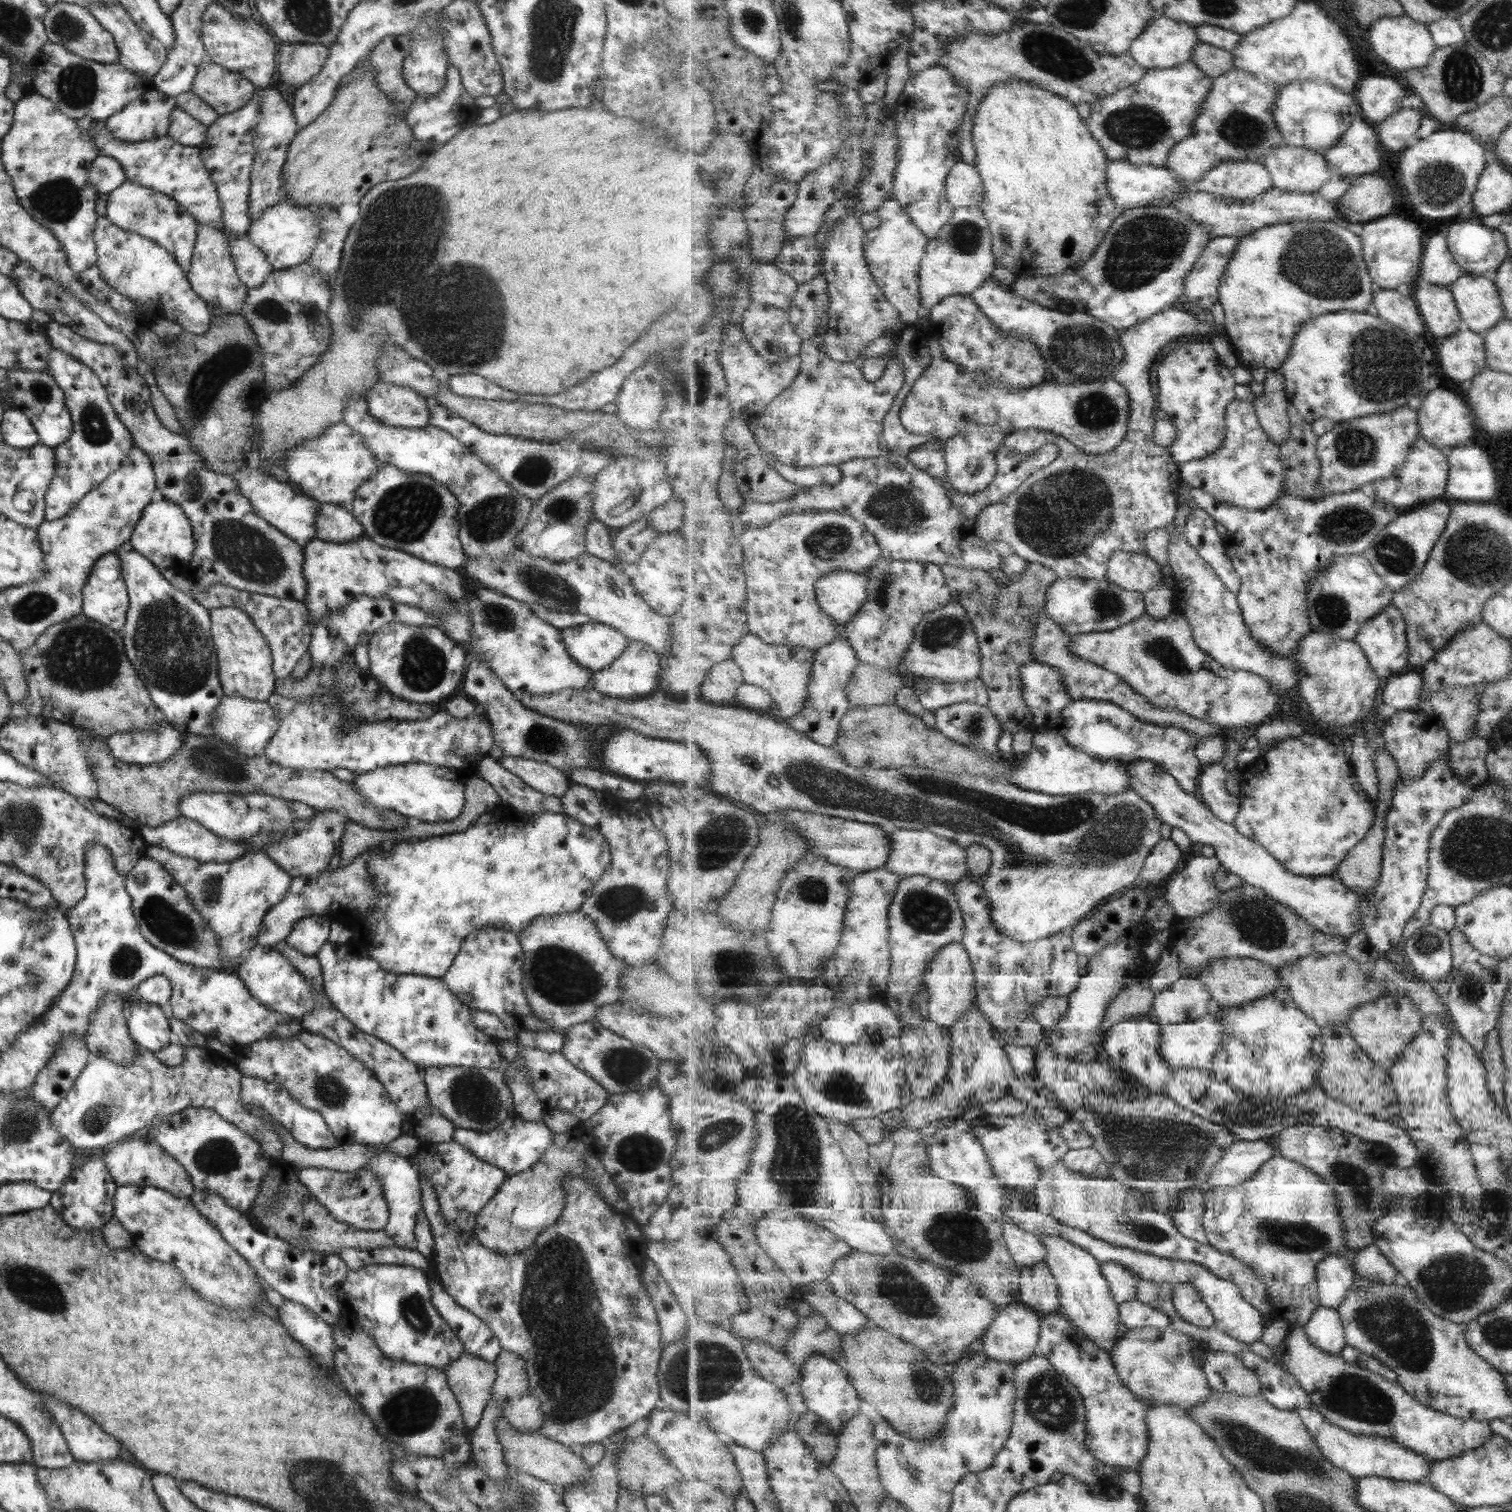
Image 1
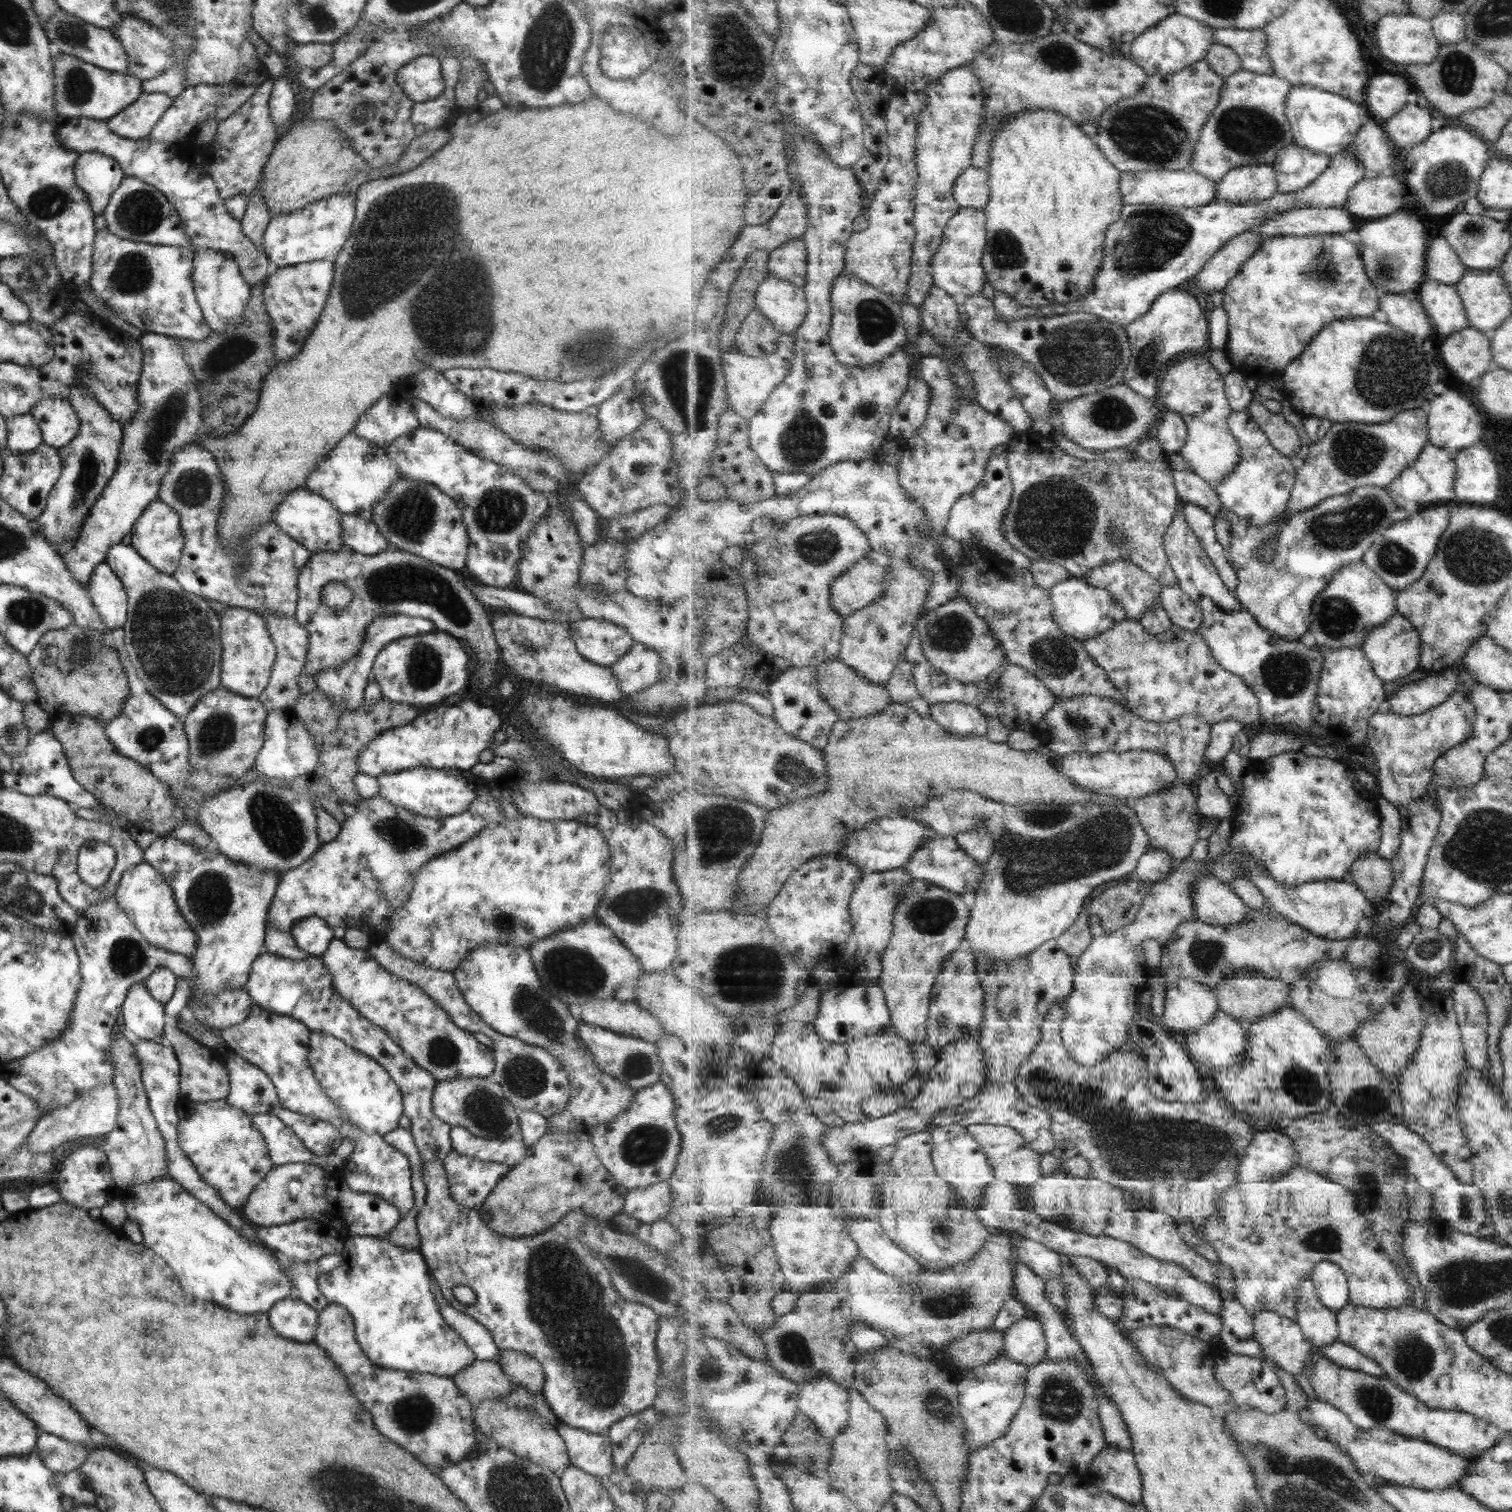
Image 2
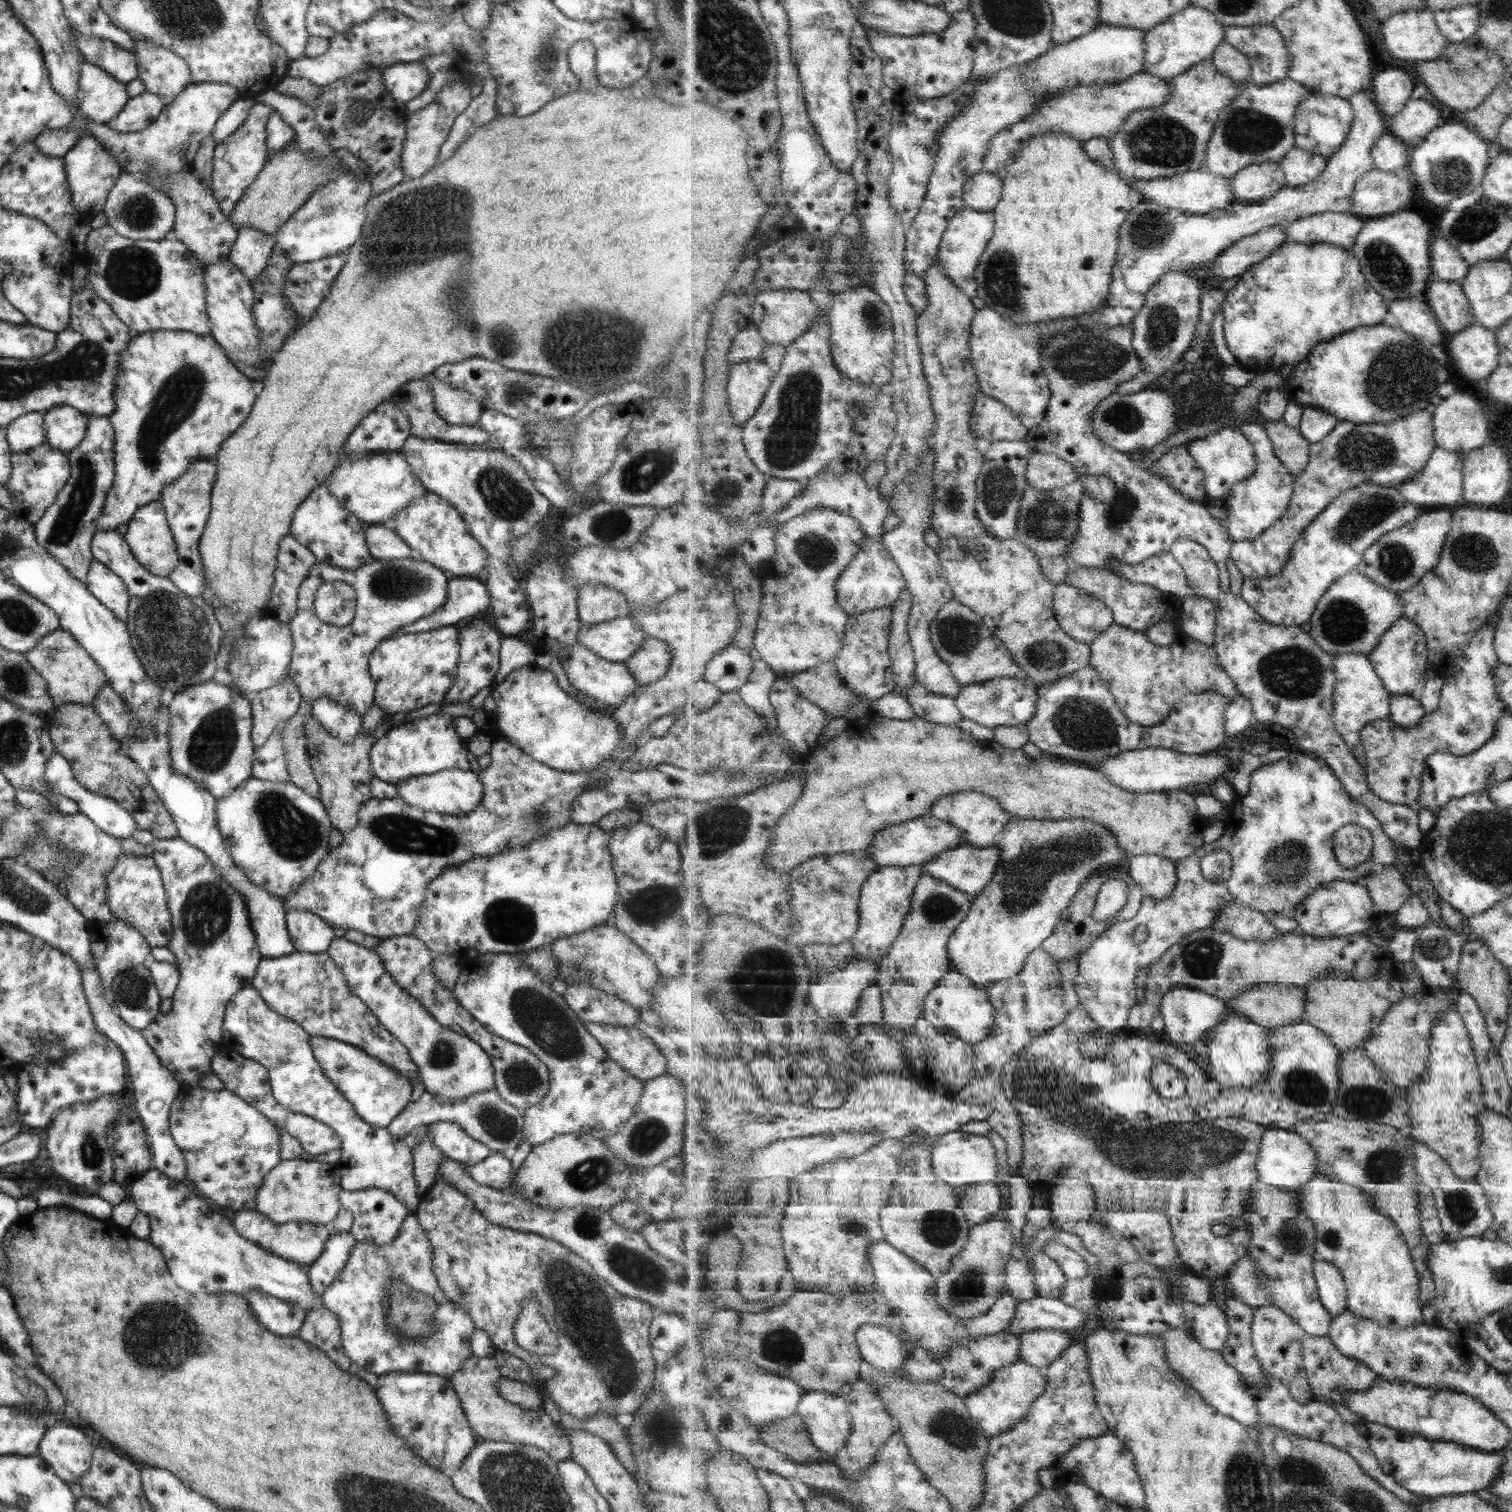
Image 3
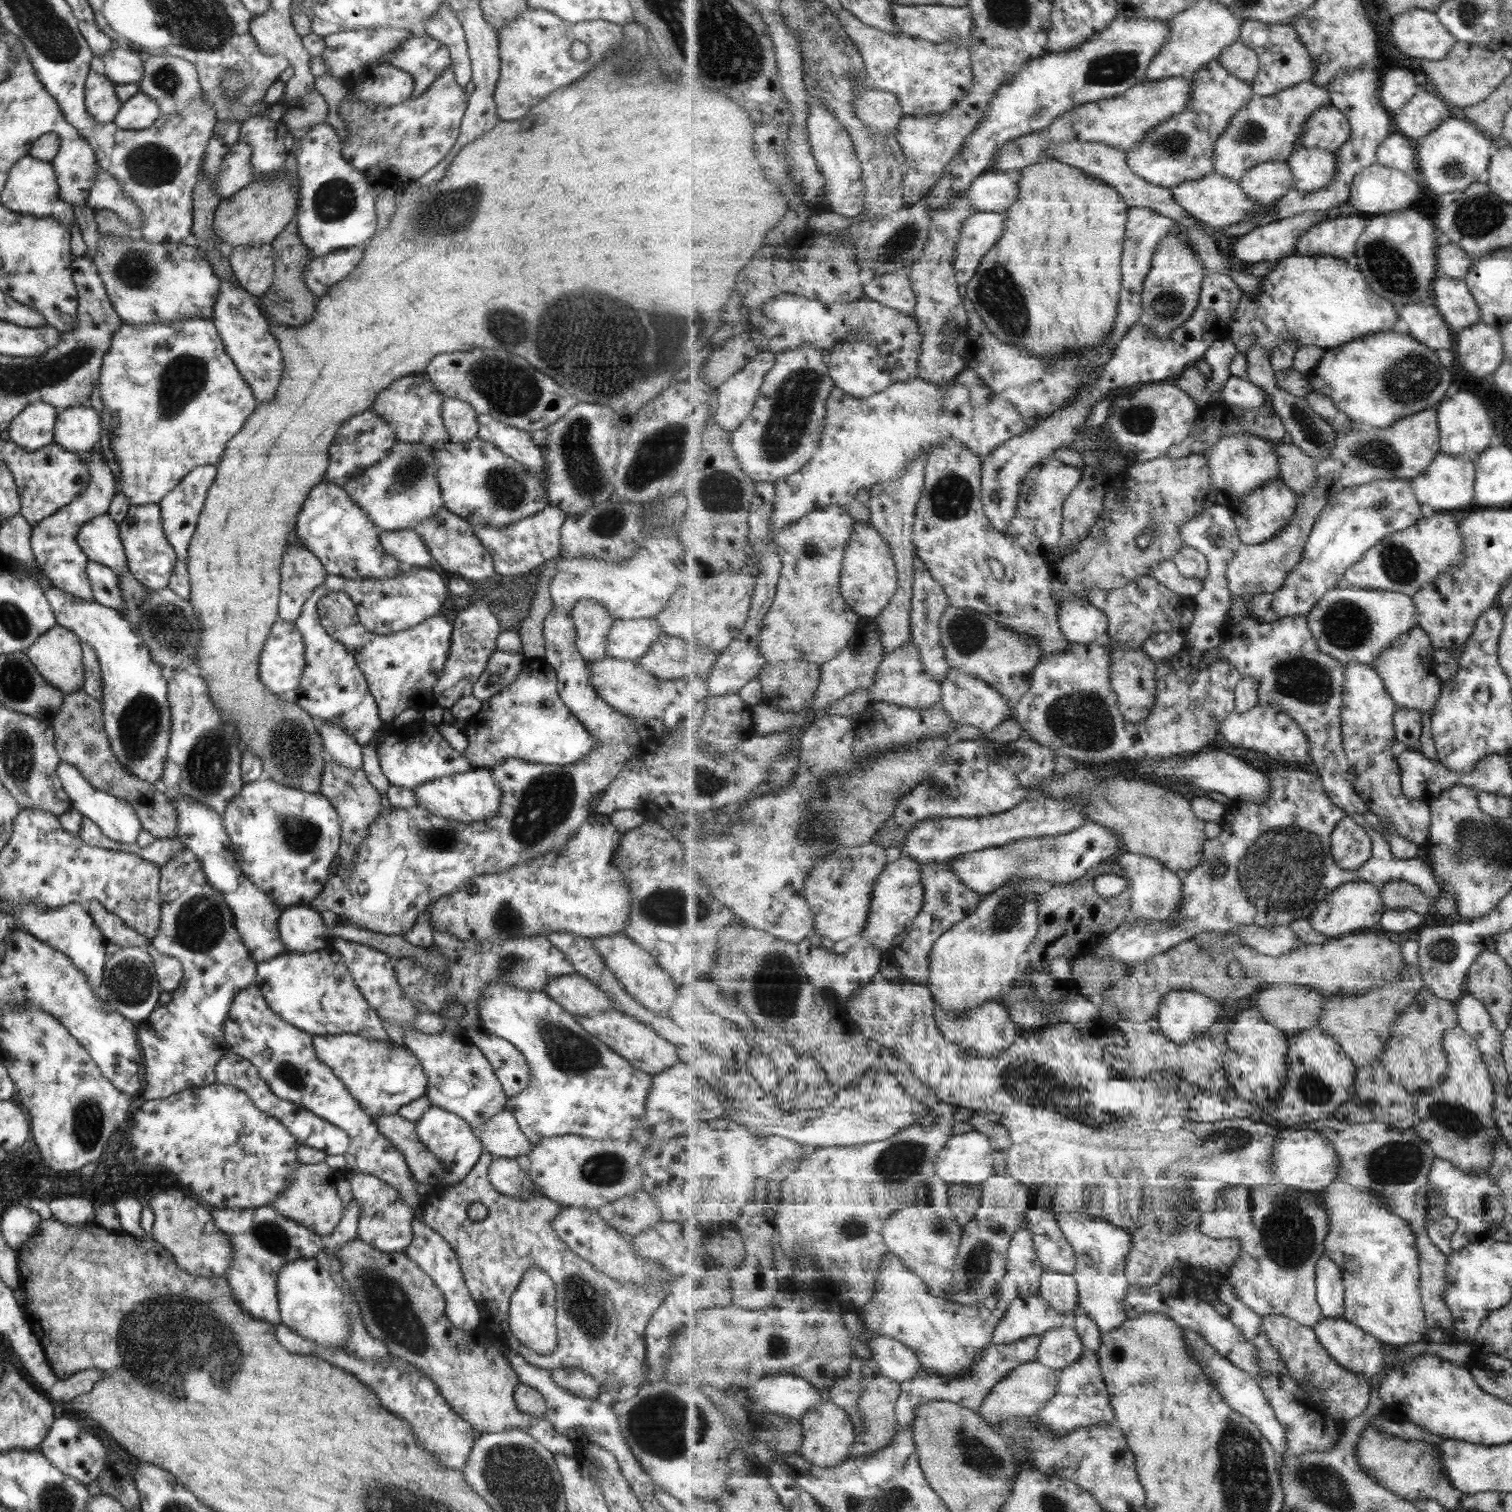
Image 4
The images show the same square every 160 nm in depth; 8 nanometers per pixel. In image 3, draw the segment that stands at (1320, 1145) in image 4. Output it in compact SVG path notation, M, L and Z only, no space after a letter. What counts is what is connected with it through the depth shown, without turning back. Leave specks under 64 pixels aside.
M1274 1127L1265 1131L1256 1167L1261 1181L1297 1193L1302 1186L1309 1184L1316 1177L1316 1173L1319 1173L1317 1162L1316 1150L1307 1139L1294 1130Z

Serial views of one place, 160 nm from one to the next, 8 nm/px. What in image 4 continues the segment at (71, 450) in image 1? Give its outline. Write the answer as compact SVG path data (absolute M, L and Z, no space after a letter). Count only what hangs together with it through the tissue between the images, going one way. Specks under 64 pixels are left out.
M99 447L81 455L82 463L89 473L88 485L69 504L39 521L30 530L30 549L42 574L59 590L78 600L94 600L91 585L86 575L88 558L81 552L74 536L83 521L108 514L109 502L115 496L113 474L105 465Z

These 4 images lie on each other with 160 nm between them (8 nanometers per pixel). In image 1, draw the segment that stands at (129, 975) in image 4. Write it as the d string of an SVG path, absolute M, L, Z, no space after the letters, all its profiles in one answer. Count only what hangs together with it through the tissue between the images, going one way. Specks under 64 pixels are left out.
M144 1000L129 1006L126 1027L135 1044L149 1051L164 1049L169 1042L169 1021L166 1010Z

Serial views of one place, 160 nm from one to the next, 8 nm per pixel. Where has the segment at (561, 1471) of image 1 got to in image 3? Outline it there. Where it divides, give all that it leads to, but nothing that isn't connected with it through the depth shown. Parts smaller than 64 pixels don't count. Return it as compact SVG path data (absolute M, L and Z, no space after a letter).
M490 1356L466 1358L457 1370L445 1378L459 1399L470 1429L484 1440L537 1447L557 1462L570 1459L572 1450L567 1434L544 1413L542 1408L524 1409L500 1397L496 1384L503 1376L498 1370L498 1365Z

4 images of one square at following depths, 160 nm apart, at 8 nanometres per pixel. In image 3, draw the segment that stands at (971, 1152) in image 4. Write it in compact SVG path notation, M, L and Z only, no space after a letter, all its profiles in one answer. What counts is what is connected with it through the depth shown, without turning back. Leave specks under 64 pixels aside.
M961 1130L937 1137L932 1150L932 1165L936 1175L958 1191L1000 1181L997 1173L997 1150L991 1140Z

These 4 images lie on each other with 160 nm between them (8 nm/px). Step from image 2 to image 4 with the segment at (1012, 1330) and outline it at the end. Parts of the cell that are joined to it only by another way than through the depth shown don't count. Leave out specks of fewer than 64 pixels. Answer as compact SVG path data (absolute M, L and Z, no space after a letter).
M1058 1326L1040 1336L1038 1361L1053 1370L1060 1370L1077 1362L1084 1353L1084 1343L1076 1328Z

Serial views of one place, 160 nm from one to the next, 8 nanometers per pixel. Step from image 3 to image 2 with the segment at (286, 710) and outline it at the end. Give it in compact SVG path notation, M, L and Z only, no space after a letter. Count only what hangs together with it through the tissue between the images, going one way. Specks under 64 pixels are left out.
M266 610L259 614L266 622L271 640L276 648L276 657L270 670L270 677L265 688L256 696L267 713L272 710L290 710L301 693L298 685L302 666L305 664L307 650L307 631L298 625L293 615L279 614L275 610Z

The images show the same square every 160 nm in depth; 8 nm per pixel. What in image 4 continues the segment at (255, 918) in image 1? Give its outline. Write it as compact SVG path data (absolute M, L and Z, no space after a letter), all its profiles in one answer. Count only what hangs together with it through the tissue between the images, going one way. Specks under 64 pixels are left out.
M183 848L183 851L160 868L158 893L160 919L155 936L150 938L150 942L157 952L176 958L181 963L183 974L176 990L171 992L171 1000L163 1005L157 1004L145 1020L136 1024L136 1037L142 1054L142 1078L146 1079L140 1096L151 1100L167 1098L185 1089L216 1082L214 1068L226 1052L223 1021L234 995L239 989L253 984L256 975L256 962L249 958L247 949L240 941L232 925L232 914L223 897L208 885L193 853Z

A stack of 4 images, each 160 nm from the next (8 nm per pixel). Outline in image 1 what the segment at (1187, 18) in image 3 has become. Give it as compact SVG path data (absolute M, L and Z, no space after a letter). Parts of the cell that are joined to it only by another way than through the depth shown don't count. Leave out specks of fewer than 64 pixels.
M1157 15L1141 34L1133 42L1128 52L1146 69L1173 68L1193 58L1194 50L1199 45L1196 26L1188 22L1178 21L1163 15Z

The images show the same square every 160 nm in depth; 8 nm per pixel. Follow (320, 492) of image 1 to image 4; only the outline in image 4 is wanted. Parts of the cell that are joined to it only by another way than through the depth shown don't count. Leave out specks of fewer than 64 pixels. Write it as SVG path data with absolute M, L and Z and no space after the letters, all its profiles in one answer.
M396 440L390 452L379 462L357 473L341 488L345 489L349 498L359 506L362 512L365 512L366 518L369 518L381 531L411 529L418 522L433 517L441 508L444 508L442 492L437 480L439 464L432 455L432 449L431 446L423 443L406 443Z

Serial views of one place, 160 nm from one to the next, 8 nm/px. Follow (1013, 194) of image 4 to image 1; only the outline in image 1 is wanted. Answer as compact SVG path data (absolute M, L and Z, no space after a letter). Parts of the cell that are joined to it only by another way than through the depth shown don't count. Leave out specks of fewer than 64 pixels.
M958 162L946 180L947 196L950 203L957 207L980 205L986 190L980 170L972 163Z

